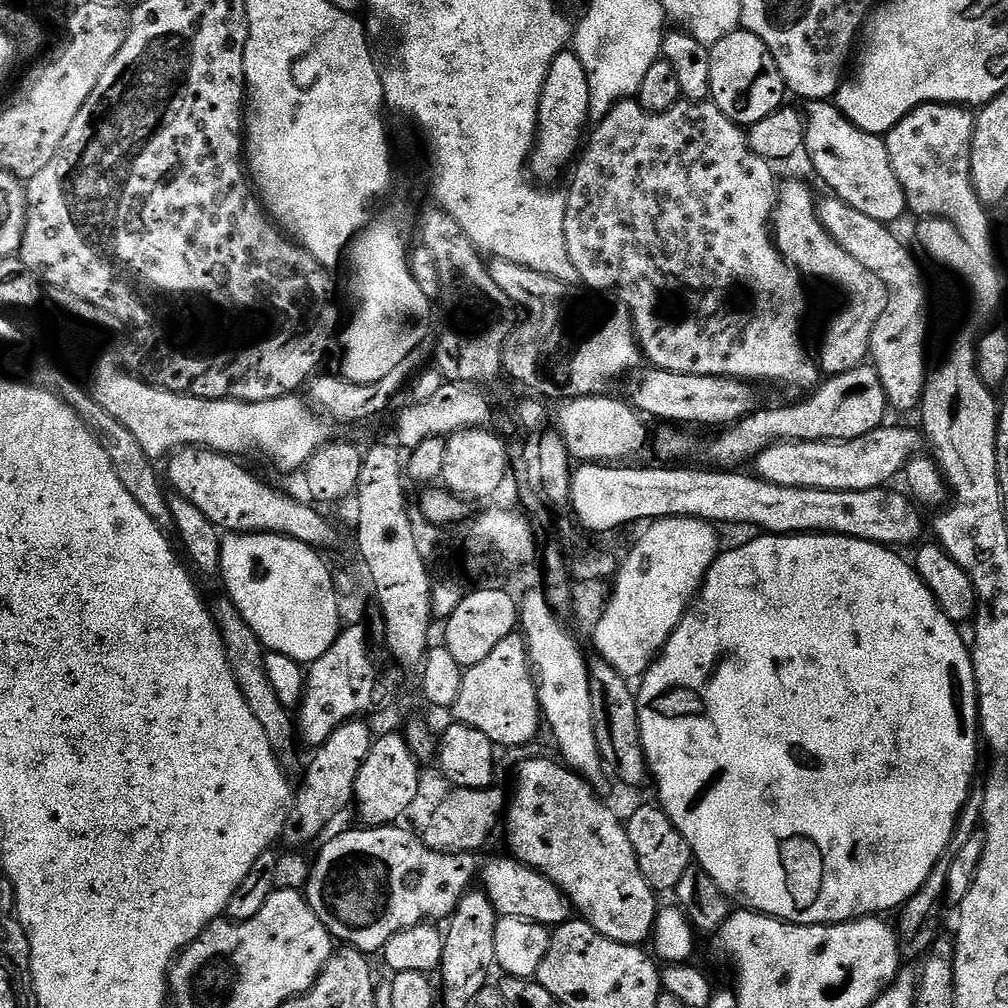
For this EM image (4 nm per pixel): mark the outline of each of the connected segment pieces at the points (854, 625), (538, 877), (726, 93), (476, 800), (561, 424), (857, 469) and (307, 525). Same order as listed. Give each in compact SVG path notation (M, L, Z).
M760 534L760 535L757 535L757 537L758 537L758 538L757 538L757 540L752 540L752 541L750 541L750 542L749 542L749 544L740 544L740 545L738 545L738 546L737 546L737 548L732 548L732 549L730 549L730 550L729 550L729 552L724 552L724 551L721 551L721 552L720 552L720 553L719 553L719 555L717 555L717 557L716 557L716 560L715 560L715 561L714 561L714 562L713 562L713 563L712 563L712 565L711 565L711 566L710 566L710 570L709 570L709 571L708 571L708 572L707 572L707 574L706 574L706 575L705 575L705 576L704 576L704 582L703 582L703 584L701 584L701 585L700 585L700 591L699 591L699 592L697 592L697 593L696 593L696 599L695 599L695 600L693 600L693 601L692 601L692 603L691 603L691 604L689 604L689 605L688 605L688 607L687 607L687 609L686 609L686 611L685 611L685 613L684 613L684 616L683 616L683 617L682 617L682 618L681 618L681 619L680 619L680 621L679 621L679 622L678 622L678 626L677 626L677 627L676 627L676 628L675 628L675 629L674 629L674 631L672 631L672 637L671 637L671 638L669 638L669 639L668 639L668 640L667 640L667 641L666 641L666 642L665 642L665 643L664 643L664 648L663 648L663 649L662 649L662 651L660 651L660 655L659 655L659 656L657 656L657 657L656 657L656 659L655 659L655 660L653 660L653 662L652 662L652 665L651 665L651 666L649 666L649 668L648 668L648 671L647 671L647 672L645 672L645 673L644 673L644 675L643 675L643 677L642 677L642 679L641 679L641 680L640 680L640 681L639 681L639 684L640 684L640 683L641 683L641 684L640 684L640 688L639 688L639 684L638 684L638 691L637 691L637 692L636 692L636 709L637 709L637 710L638 710L638 726L639 726L639 727L640 727L640 745L642 745L642 746L643 746L643 748L644 748L644 757L645 757L645 758L646 758L646 762L647 762L647 763L648 763L648 770L649 770L649 773L650 773L650 776L651 776L651 779L652 779L652 780L653 780L653 781L654 781L654 780L655 780L655 779L656 779L656 788L657 788L657 790L658 790L658 791L660 791L660 799L658 799L658 804L659 804L659 806L660 806L660 807L661 807L661 808L663 808L663 809L664 809L664 812L665 812L665 814L666 814L666 815L668 815L668 816L669 816L669 820L670 820L670 822L672 822L672 823L673 823L673 825L674 825L674 827L676 827L676 828L677 828L677 830L678 830L678 834L682 834L682 836L683 836L683 837L684 837L684 839L685 839L685 840L686 840L686 842L688 842L688 843L689 843L689 846L690 846L690 850L691 850L691 851L692 851L692 859L693 859L693 861L695 861L695 863L696 863L696 864L697 864L697 865L698 865L698 867L699 867L699 868L701 868L701 869L702 869L702 870L706 870L706 874L710 874L710 878L714 878L714 882L715 882L715 883L716 883L716 884L717 884L717 885L718 885L718 887L720 887L720 889L722 889L722 890L723 890L723 891L724 891L724 894L725 894L725 896L727 896L727 897L729 897L729 898L731 898L731 899L732 899L732 900L733 900L733 901L736 901L736 900L741 900L741 902L742 902L742 903L744 903L744 904L741 904L741 905L744 905L744 906L747 906L747 907L748 907L748 908L749 908L749 909L751 909L751 911L754 911L754 912L762 912L762 913L764 913L764 915L765 915L765 916L774 916L774 917L776 917L776 919L778 919L778 920L787 920L787 921L788 921L788 923L790 923L790 924L845 924L845 922L847 922L847 920L858 920L858 919L861 919L861 918L872 918L872 917L875 917L875 916L876 916L876 915L877 915L877 914L884 914L884 913L880 913L880 912L888 912L888 911L890 911L890 910L891 910L891 908L893 908L893 910L899 910L899 909L901 909L901 908L902 908L902 907L903 907L903 905L904 905L904 904L905 904L905 903L906 903L906 902L907 902L907 900L908 900L908 899L910 899L910 898L911 898L911 896L912 896L912 895L914 895L914 894L915 894L915 892L916 892L916 891L917 891L917 890L919 890L919 888L920 888L920 887L922 887L922 885L923 885L923 884L924 884L924 883L925 883L925 882L926 882L926 880L927 880L927 879L928 879L928 878L929 878L929 877L930 877L930 872L931 872L931 870L933 870L933 868L934 868L934 864L935 864L935 862L937 862L937 860L938 860L938 858L941 858L941 857L942 857L942 852L943 852L943 851L944 851L944 850L946 850L946 846L947 846L947 844L948 844L948 843L949 843L949 842L950 842L950 840L951 840L951 836L952 836L952 835L953 835L953 834L954 834L954 830L955 830L955 829L956 829L956 819L958 819L958 817L960 817L960 811L961 811L961 810L962 810L962 806L963 806L963 805L964 805L964 804L965 804L965 802L967 802L967 801L968 801L968 795L970 795L970 793L972 793L972 789L973 789L973 787L974 787L974 781L972 781L972 779L974 779L974 778L975 778L975 776L976 776L976 759L978 759L978 758L979 758L979 756L980 756L980 752L981 752L981 756L982 756L982 748L981 748L981 745L980 745L980 744L979 744L979 743L978 743L978 709L977 709L977 707L976 707L976 679L975 679L975 678L974 678L974 670L973 670L973 669L972 669L972 654L971 654L971 651L970 651L970 648L969 648L969 645L967 645L967 644L964 644L964 643L963 643L963 642L962 642L962 638L961 638L961 637L960 637L960 630L959 630L959 627L958 627L958 626L957 626L957 624L956 624L956 623L954 623L954 622L953 622L953 621L952 621L952 620L951 620L951 619L950 619L950 618L946 618L946 614L945 614L945 613L944 613L944 611L943 611L943 610L941 610L941 608L940 608L940 607L939 607L939 606L938 606L938 602L937 602L937 601L936 601L936 599L935 599L935 598L934 598L934 594L933 594L933 593L932 593L932 591L931 591L931 590L930 590L930 589L929 589L929 588L928 588L928 587L927 587L927 586L926 586L926 582L922 582L922 578L921 578L921 577L920 577L920 576L919 576L919 574L917 574L917 572L916 572L916 569L915 569L915 567L913 567L913 565L912 565L912 564L911 564L911 563L909 563L909 561L908 561L908 564L907 564L907 562L906 562L906 561L904 561L904 560L903 560L903 558L902 558L902 557L900 557L900 556L899 556L899 554L898 554L898 553L896 553L896 552L899 552L899 551L896 551L896 550L893 550L893 549L892 549L892 548L891 548L891 547L888 547L888 546L885 546L885 545L882 545L882 544L876 544L876 543L874 543L874 541L873 541L873 540L859 540L859 539L858 539L858 538L854 538L854 537L853 537L853 536L838 536L838 535L835 535L835 534L793 534L793 535L790 535L790 536L777 536L777 535L775 535L775 534Z
M492 860L484 868L483 891L488 893L490 902L495 906L500 916L513 916L523 920L532 920L535 924L555 926L564 924L570 918L568 900L560 893L560 888L554 886L540 872L535 872L521 860Z
M740 28L727 32L722 39L716 41L709 49L709 97L716 107L729 121L742 128L753 125L776 112L783 105L786 89L784 81L775 79L771 91L766 86L756 86L762 74L766 53L764 43L756 35Z
M499 786L470 790L469 788L455 788L433 810L425 828L421 833L421 840L428 848L436 852L478 852L493 832L499 818L507 807L508 794Z
M597 394L595 396L576 396L569 404L564 404L560 408L560 413L556 416L555 427L558 429L559 436L564 440L568 447L571 459L576 462L628 462L631 456L636 456L644 447L650 444L650 428L646 423L645 417L631 403L623 399L615 400L609 394Z
M878 427L870 434L862 434L862 438L853 440L775 444L756 456L755 475L766 483L782 488L813 488L839 492L883 488L892 482L888 480L894 479L895 476L897 479L901 475L904 465L922 448L919 431L888 427Z
M178 448L167 457L166 484L175 495L194 502L216 528L230 532L268 532L306 542L315 548L334 542L333 526L313 505L296 502L242 468L235 457L208 448Z

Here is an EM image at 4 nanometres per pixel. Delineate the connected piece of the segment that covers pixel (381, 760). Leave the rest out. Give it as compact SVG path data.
M399 731L373 739L370 754L366 754L366 762L358 770L358 778L354 782L354 809L360 815L359 823L365 828L386 828L395 825L412 808L416 795L420 792L421 761L410 750L407 739Z

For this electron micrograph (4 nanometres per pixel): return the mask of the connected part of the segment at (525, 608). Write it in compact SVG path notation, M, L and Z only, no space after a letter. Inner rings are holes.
M543 591L528 592L518 600L518 628L524 638L524 645L528 651L528 662L534 669L536 693L540 699L543 719L546 728L552 731L556 744L560 747L563 763L574 772L583 776L589 784L600 786L604 780L605 761L600 759L600 747L596 741L594 730L594 710L590 698L590 678L588 677L589 663L585 660L575 640L564 629L561 617L548 604Z

